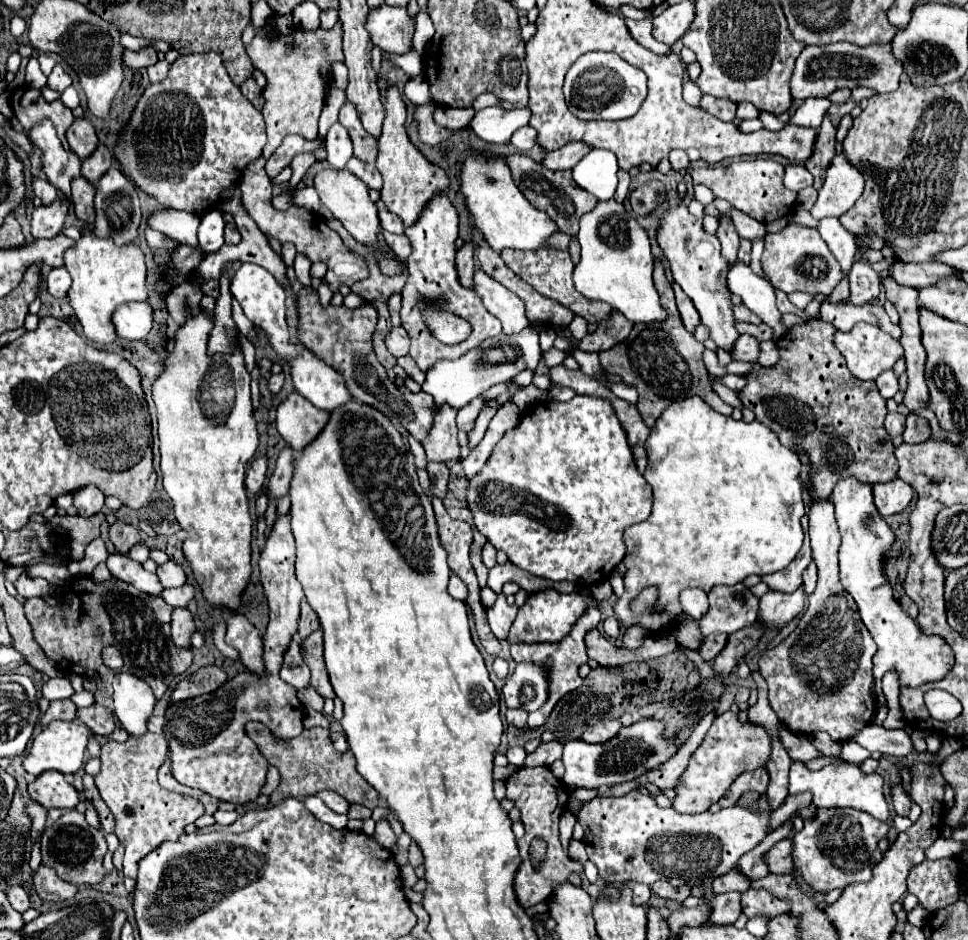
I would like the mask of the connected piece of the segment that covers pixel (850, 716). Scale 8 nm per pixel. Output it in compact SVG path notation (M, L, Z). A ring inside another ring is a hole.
M809 497L809 537L811 537L811 549L813 549L813 561L819 569L819 581L813 595L809 595L809 605L803 611L803 617L799 619L795 631L785 637L777 647L767 649L759 659L759 673L769 685L769 705L777 713L779 721L787 725L795 733L815 733L825 731L835 741L845 741L857 729L863 729L873 721L877 703L873 703L871 697L871 685L873 685L873 655L877 651L875 641L871 639L867 627L863 625L857 605L853 597L843 589L839 581L839 545L841 535L835 519L835 507L831 499L817 499Z

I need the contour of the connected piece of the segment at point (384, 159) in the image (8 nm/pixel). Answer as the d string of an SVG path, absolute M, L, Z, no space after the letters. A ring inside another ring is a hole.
M397 87L387 89L385 97L385 121L383 121L383 133L377 139L379 141L379 157L377 157L377 169L383 175L383 189L381 189L381 201L387 205L389 211L401 217L405 227L411 227L425 205L431 201L433 195L447 193L449 189L449 177L441 167L435 167L429 163L409 141L405 131L405 117L407 109L401 99L401 93Z

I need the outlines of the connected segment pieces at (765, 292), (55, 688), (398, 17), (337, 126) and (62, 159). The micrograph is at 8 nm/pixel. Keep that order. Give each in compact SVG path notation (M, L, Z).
M737 259L729 269L729 289L731 293L739 295L743 303L765 323L773 329L773 341L777 343L789 327L783 325L781 313L775 305L775 289L757 273L751 271L747 263Z
M59 677L59 679L47 679L41 687L41 695L49 701L55 701L55 699L65 699L65 697L71 697L73 695L73 687L69 683L69 679L65 677Z
M381 5L379 9L369 11L367 31L373 43L383 51L403 55L413 49L415 19L407 13L405 7Z
M333 123L325 137L327 145L327 163L333 169L343 169L345 163L353 157L353 145L349 141L349 133L345 133L345 127L341 123Z
M41 119L31 131L29 139L37 149L41 149L43 173L49 183L57 187L65 197L71 195L71 181L79 177L81 159L73 151L65 151L61 141L55 135L55 125L49 119Z

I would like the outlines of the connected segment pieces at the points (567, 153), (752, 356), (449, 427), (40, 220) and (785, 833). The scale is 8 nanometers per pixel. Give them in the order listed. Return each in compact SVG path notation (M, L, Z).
M573 141L557 151L547 153L543 159L543 165L549 169L573 169L589 151L591 151L589 145L581 141Z
M741 335L737 339L737 349L733 351L733 361L757 361L759 341L753 335Z
M441 409L441 413L435 415L433 429L431 429L429 437L423 439L427 461L449 463L449 461L459 459L455 417L457 417L455 409Z
M55 199L51 205L41 205L33 211L31 221L31 233L35 239L51 239L57 237L63 229L67 211L69 211L69 199Z
M795 817L789 819L789 821L785 821L779 829L775 829L773 833L769 833L769 835L765 837L765 841L761 841L753 851L749 851L749 853L745 853L745 857L741 857L739 869L741 869L741 873L745 873L745 877L749 877L751 881L755 881L755 879L761 879L761 877L765 877L765 875L769 873L769 867L767 867L767 863L765 863L765 853L767 853L777 841L789 837L791 827L793 827L793 821L795 821Z

